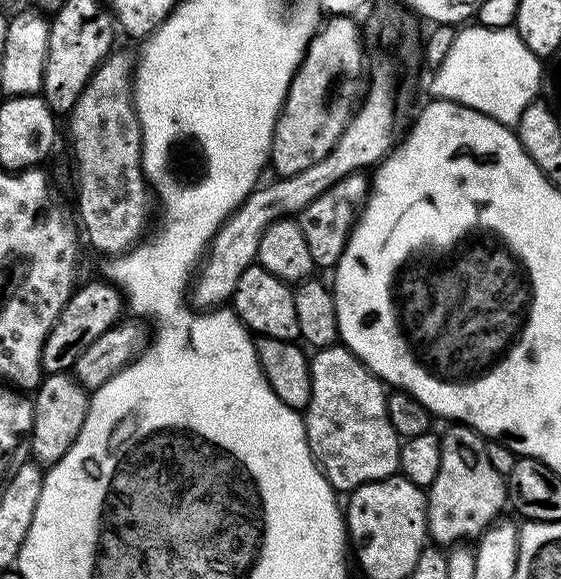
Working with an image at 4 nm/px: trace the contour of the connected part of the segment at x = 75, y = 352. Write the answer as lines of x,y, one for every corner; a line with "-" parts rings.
100,280
94,281
93,284
81,283
66,302
62,314
58,314
42,346
40,367
45,373
67,373
75,369
76,360
82,354
82,350
86,350
86,346
90,346
94,338
106,334
106,330
110,330
113,324
121,319
120,311
123,313
126,308
125,297
115,284

